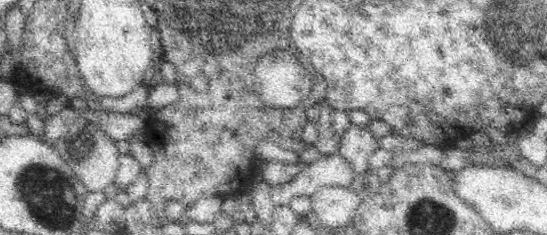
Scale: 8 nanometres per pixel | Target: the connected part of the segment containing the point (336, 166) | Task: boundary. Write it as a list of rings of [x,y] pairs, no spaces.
[[[334,153],[328,156],[320,156],[318,160],[313,161],[312,164],[308,164],[306,169],[301,169],[300,175],[288,183],[288,185],[282,185],[282,187],[272,188],[271,197],[272,202],[277,207],[288,207],[289,202],[297,196],[305,196],[312,198],[318,191],[326,187],[349,187],[356,181],[356,174],[354,174],[354,168],[350,161],[344,159],[338,153]]]

